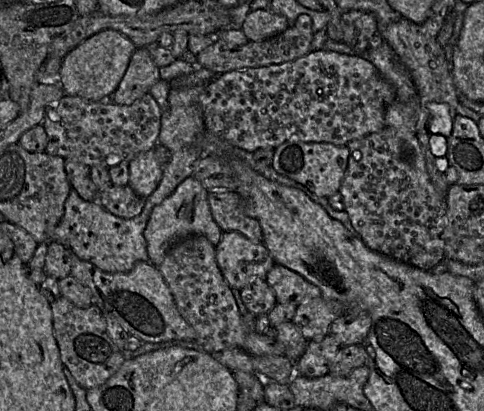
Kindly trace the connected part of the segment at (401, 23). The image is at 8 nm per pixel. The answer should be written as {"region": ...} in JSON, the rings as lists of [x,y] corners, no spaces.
{"region":[[[401,17],[390,23],[381,35],[397,54],[415,85],[420,103],[415,134],[425,157],[431,183],[440,195],[446,196],[450,184],[446,173],[437,167],[437,157],[432,154],[429,142],[433,134],[449,137],[452,133],[453,120],[457,115],[456,107],[459,103],[452,64],[447,60],[444,47],[438,43],[437,38],[427,34],[421,24],[416,24],[407,18]]]}

